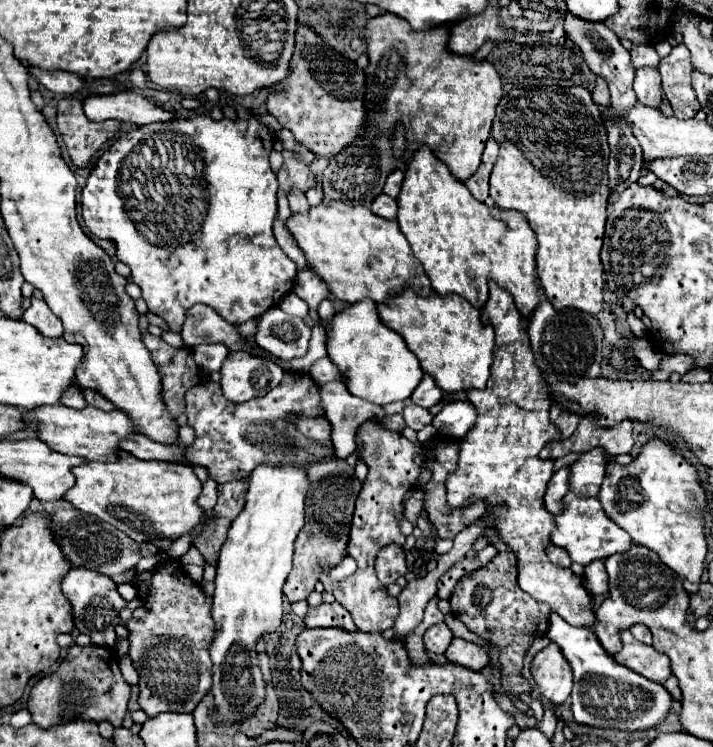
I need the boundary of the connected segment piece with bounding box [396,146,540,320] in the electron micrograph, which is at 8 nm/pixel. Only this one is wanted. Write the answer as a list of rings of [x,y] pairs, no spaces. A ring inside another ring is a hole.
[[[428,146],[414,152],[414,158],[406,166],[396,220],[438,294],[454,292],[474,304],[474,308],[482,308],[488,300],[488,280],[494,280],[514,296],[522,318],[528,320],[532,316],[540,302],[540,280],[536,276],[536,234],[520,212],[488,208],[486,204],[474,200],[470,190],[450,174],[450,170],[432,154]],[[474,256],[484,258],[476,280],[472,280],[470,266]]]

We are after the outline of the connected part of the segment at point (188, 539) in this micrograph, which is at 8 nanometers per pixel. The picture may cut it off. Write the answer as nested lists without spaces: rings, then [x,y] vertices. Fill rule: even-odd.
[[[192,532],[188,536],[180,536],[180,540],[174,540],[170,550],[168,550],[168,554],[172,558],[180,558],[180,556],[184,556],[188,552],[190,546],[192,546]]]

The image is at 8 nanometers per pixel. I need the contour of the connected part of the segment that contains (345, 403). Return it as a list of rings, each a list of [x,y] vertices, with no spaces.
[[[340,382],[322,384],[320,396],[322,396],[322,406],[326,410],[326,418],[332,428],[330,440],[334,444],[336,458],[340,460],[344,460],[348,454],[356,450],[356,444],[352,444],[356,438],[356,428],[364,420],[380,422],[386,414],[382,406],[352,396]]]

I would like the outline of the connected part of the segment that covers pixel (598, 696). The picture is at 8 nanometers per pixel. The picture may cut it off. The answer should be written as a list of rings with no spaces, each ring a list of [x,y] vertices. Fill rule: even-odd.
[[[550,612],[546,636],[560,646],[562,656],[572,668],[572,712],[578,724],[598,726],[598,728],[620,728],[620,730],[646,730],[662,722],[672,706],[672,696],[664,690],[662,684],[646,680],[644,676],[616,664],[612,656],[600,648],[600,642],[590,628],[576,628],[560,618],[556,612]]]

